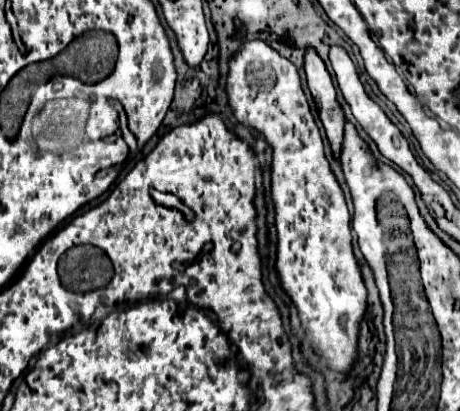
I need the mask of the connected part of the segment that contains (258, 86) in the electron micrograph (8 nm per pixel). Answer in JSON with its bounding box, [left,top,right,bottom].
[227,40,367,374]

